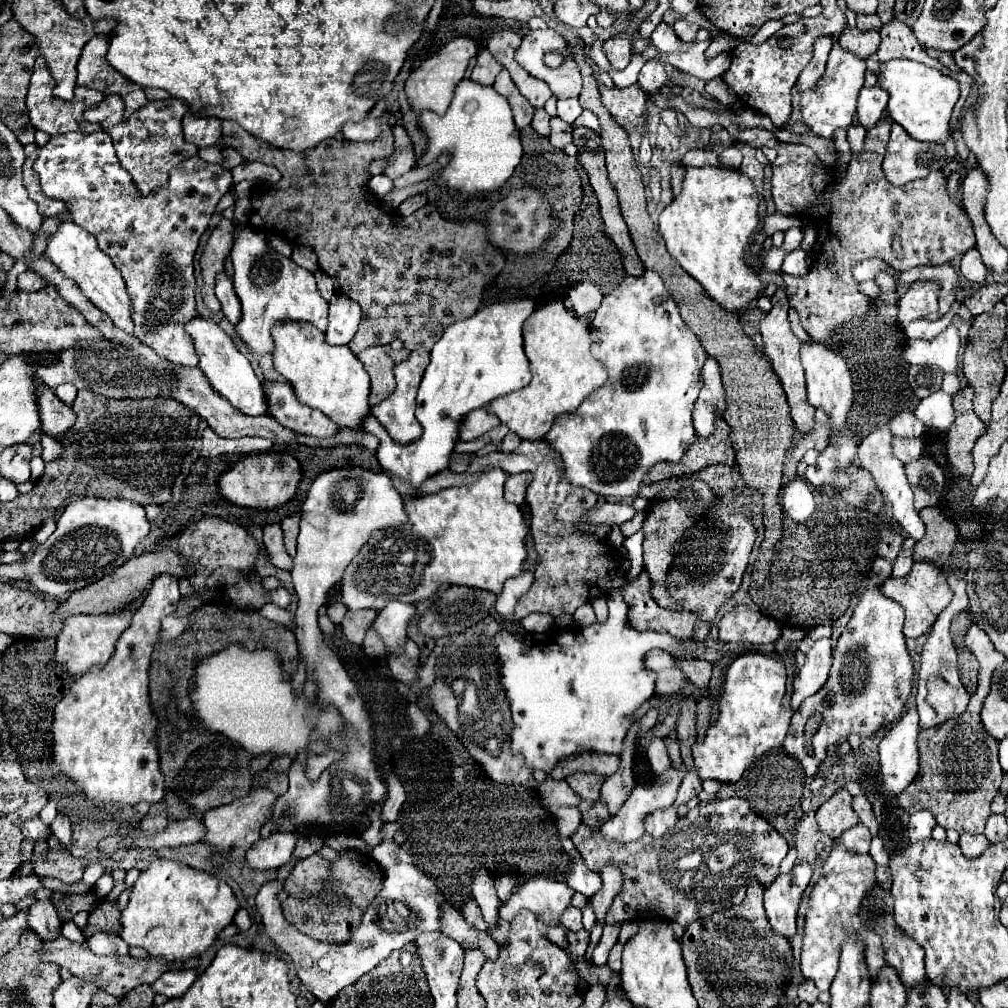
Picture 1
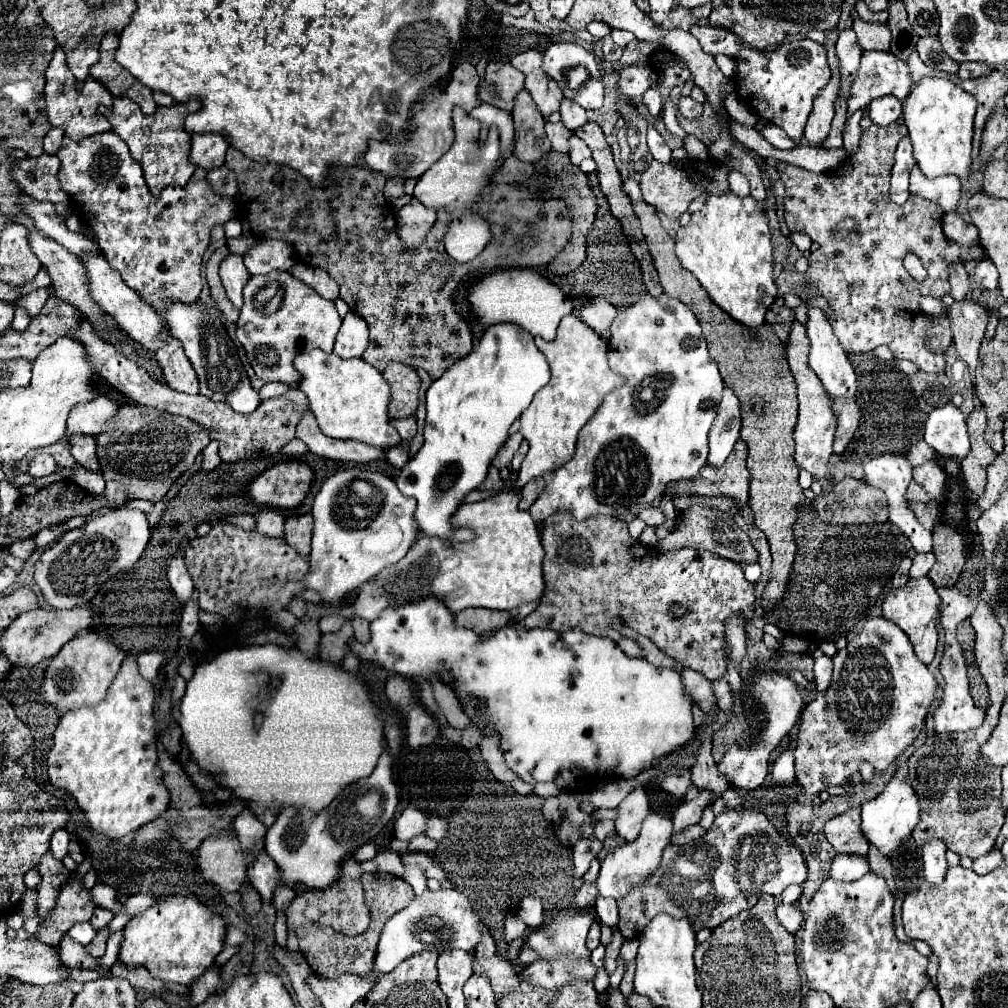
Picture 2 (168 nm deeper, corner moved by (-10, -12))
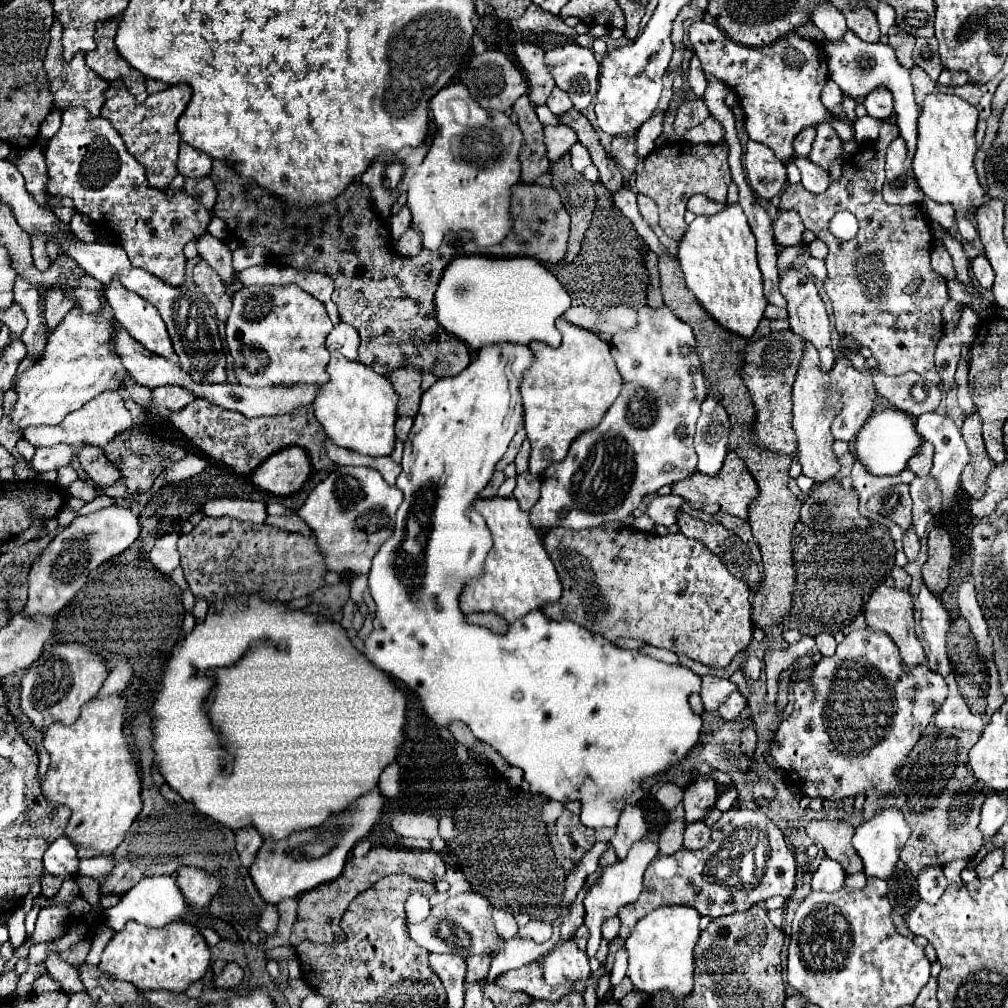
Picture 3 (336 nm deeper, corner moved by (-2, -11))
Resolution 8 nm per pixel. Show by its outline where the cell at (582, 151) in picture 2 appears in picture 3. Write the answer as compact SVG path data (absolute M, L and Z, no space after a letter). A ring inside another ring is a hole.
M575 143L573 149L571 149L571 161L573 161L573 169L583 173L583 169L587 165L591 165L591 157L587 153L587 149L581 145L581 143Z

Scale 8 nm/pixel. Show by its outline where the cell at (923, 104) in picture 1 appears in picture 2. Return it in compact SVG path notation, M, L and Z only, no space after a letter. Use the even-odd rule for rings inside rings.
M925 76L913 84L909 96L903 100L903 120L909 128L913 156L927 178L957 174L961 180L965 180L969 176L975 106L975 98L965 94L965 90L947 78Z

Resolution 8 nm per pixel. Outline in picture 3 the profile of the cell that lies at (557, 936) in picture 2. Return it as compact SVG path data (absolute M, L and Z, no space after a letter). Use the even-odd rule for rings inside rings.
M573 941L559 943L549 955L541 959L541 963L545 971L545 981L551 987L559 987L565 981L579 983L591 977L589 959L585 951L581 951Z

